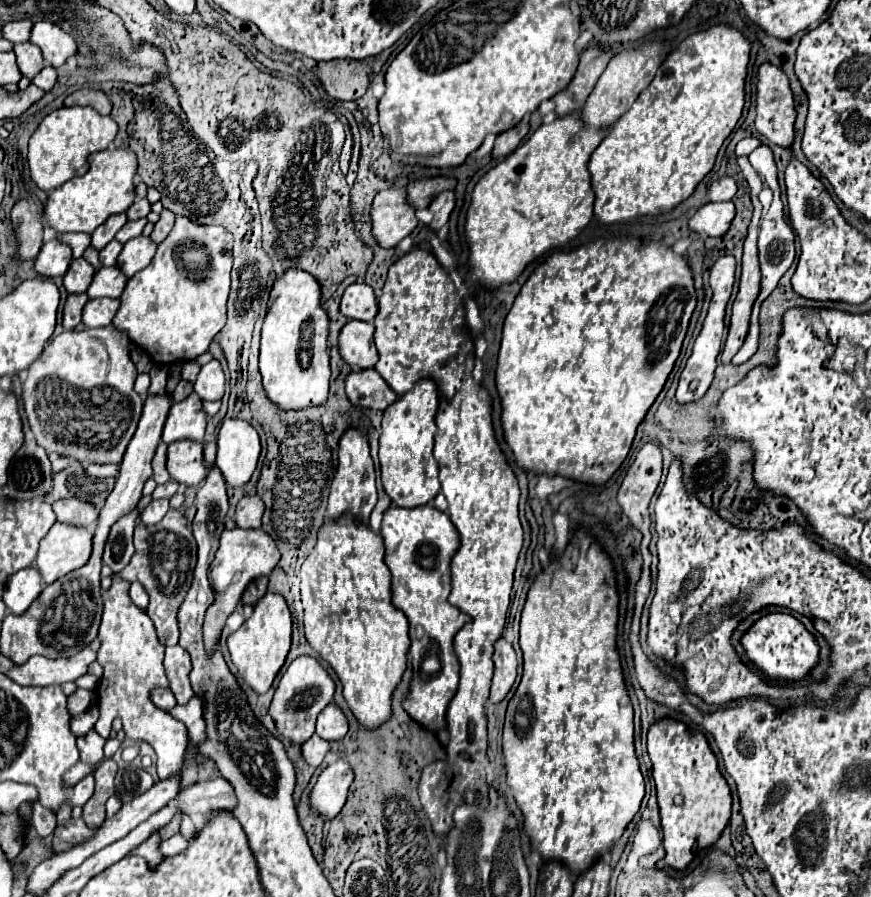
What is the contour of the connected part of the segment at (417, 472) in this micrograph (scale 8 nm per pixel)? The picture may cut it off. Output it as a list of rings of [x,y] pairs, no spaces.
[[[420,378],[410,392],[400,396],[384,410],[378,458],[382,470],[382,486],[396,506],[422,506],[440,492],[438,462],[432,456],[438,406],[438,384],[432,378]]]

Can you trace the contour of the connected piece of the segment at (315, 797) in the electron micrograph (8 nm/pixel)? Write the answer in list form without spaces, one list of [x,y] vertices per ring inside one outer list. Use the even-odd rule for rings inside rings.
[[[344,760],[326,766],[310,792],[310,812],[332,820],[346,802],[354,772]]]

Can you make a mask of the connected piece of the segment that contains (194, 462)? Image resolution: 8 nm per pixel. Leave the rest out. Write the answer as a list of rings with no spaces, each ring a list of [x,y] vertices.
[[[182,440],[168,446],[168,472],[184,486],[198,486],[206,476],[206,466],[202,458],[202,444]]]

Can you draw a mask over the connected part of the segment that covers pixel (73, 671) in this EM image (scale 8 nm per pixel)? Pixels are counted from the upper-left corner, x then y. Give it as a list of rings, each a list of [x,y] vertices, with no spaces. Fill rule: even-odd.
[[[84,648],[70,658],[46,658],[46,656],[32,656],[26,664],[14,666],[8,676],[22,684],[22,686],[48,686],[48,684],[62,684],[72,682],[78,676],[86,674],[88,664],[96,660],[96,652]]]

